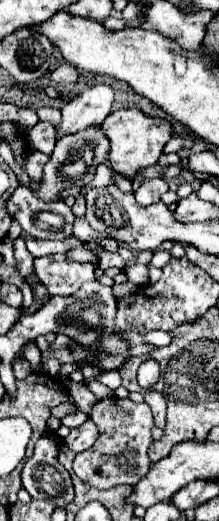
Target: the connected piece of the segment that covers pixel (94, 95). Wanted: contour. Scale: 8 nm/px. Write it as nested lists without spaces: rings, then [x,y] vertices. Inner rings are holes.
[[[91,86],[83,94],[71,98],[63,106],[63,120],[57,126],[57,134],[73,134],[77,130],[83,130],[91,124],[101,124],[107,114],[111,112],[113,94],[109,92],[109,86]],[[105,88],[105,90],[101,90]]]

